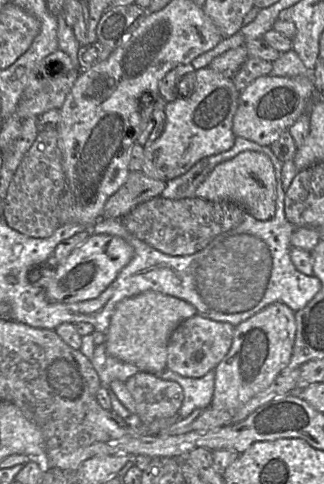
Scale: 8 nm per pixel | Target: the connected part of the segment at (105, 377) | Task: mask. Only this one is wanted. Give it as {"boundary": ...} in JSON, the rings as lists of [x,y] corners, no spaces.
{"boundary":[[[92,333],[95,340],[95,351],[91,358],[92,365],[99,375],[102,386],[108,386],[112,381],[125,382],[140,369],[127,362],[120,361],[108,354],[105,344],[105,334]]]}

